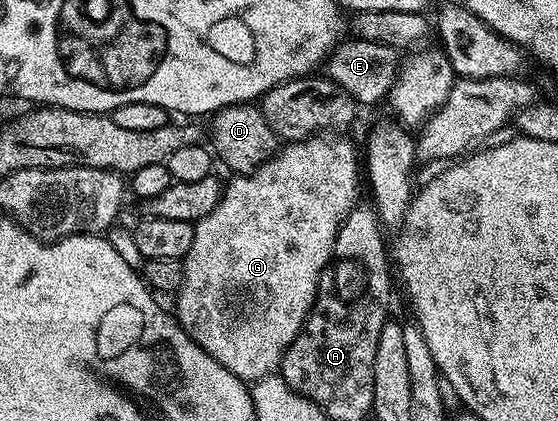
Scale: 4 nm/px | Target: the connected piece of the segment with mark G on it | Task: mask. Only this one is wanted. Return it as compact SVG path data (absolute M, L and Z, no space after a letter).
M312 136L304 138L302 142L288 141L274 158L264 162L254 174L232 177L232 182L228 181L224 185L223 195L217 208L213 208L213 212L209 212L209 216L205 216L200 222L194 223L193 245L189 247L189 252L181 260L183 263L183 283L174 299L174 301L176 300L174 313L185 333L201 349L209 352L209 356L213 356L213 360L217 360L225 368L229 368L229 372L233 372L248 384L254 384L267 374L276 373L280 369L283 353L299 335L299 329L303 327L308 312L315 304L315 295L319 293L319 278L326 266L331 263L331 255L335 252L337 232L341 228L343 219L360 201L361 154L360 151L359 154L355 151L355 146L349 139L343 137L347 136Z

